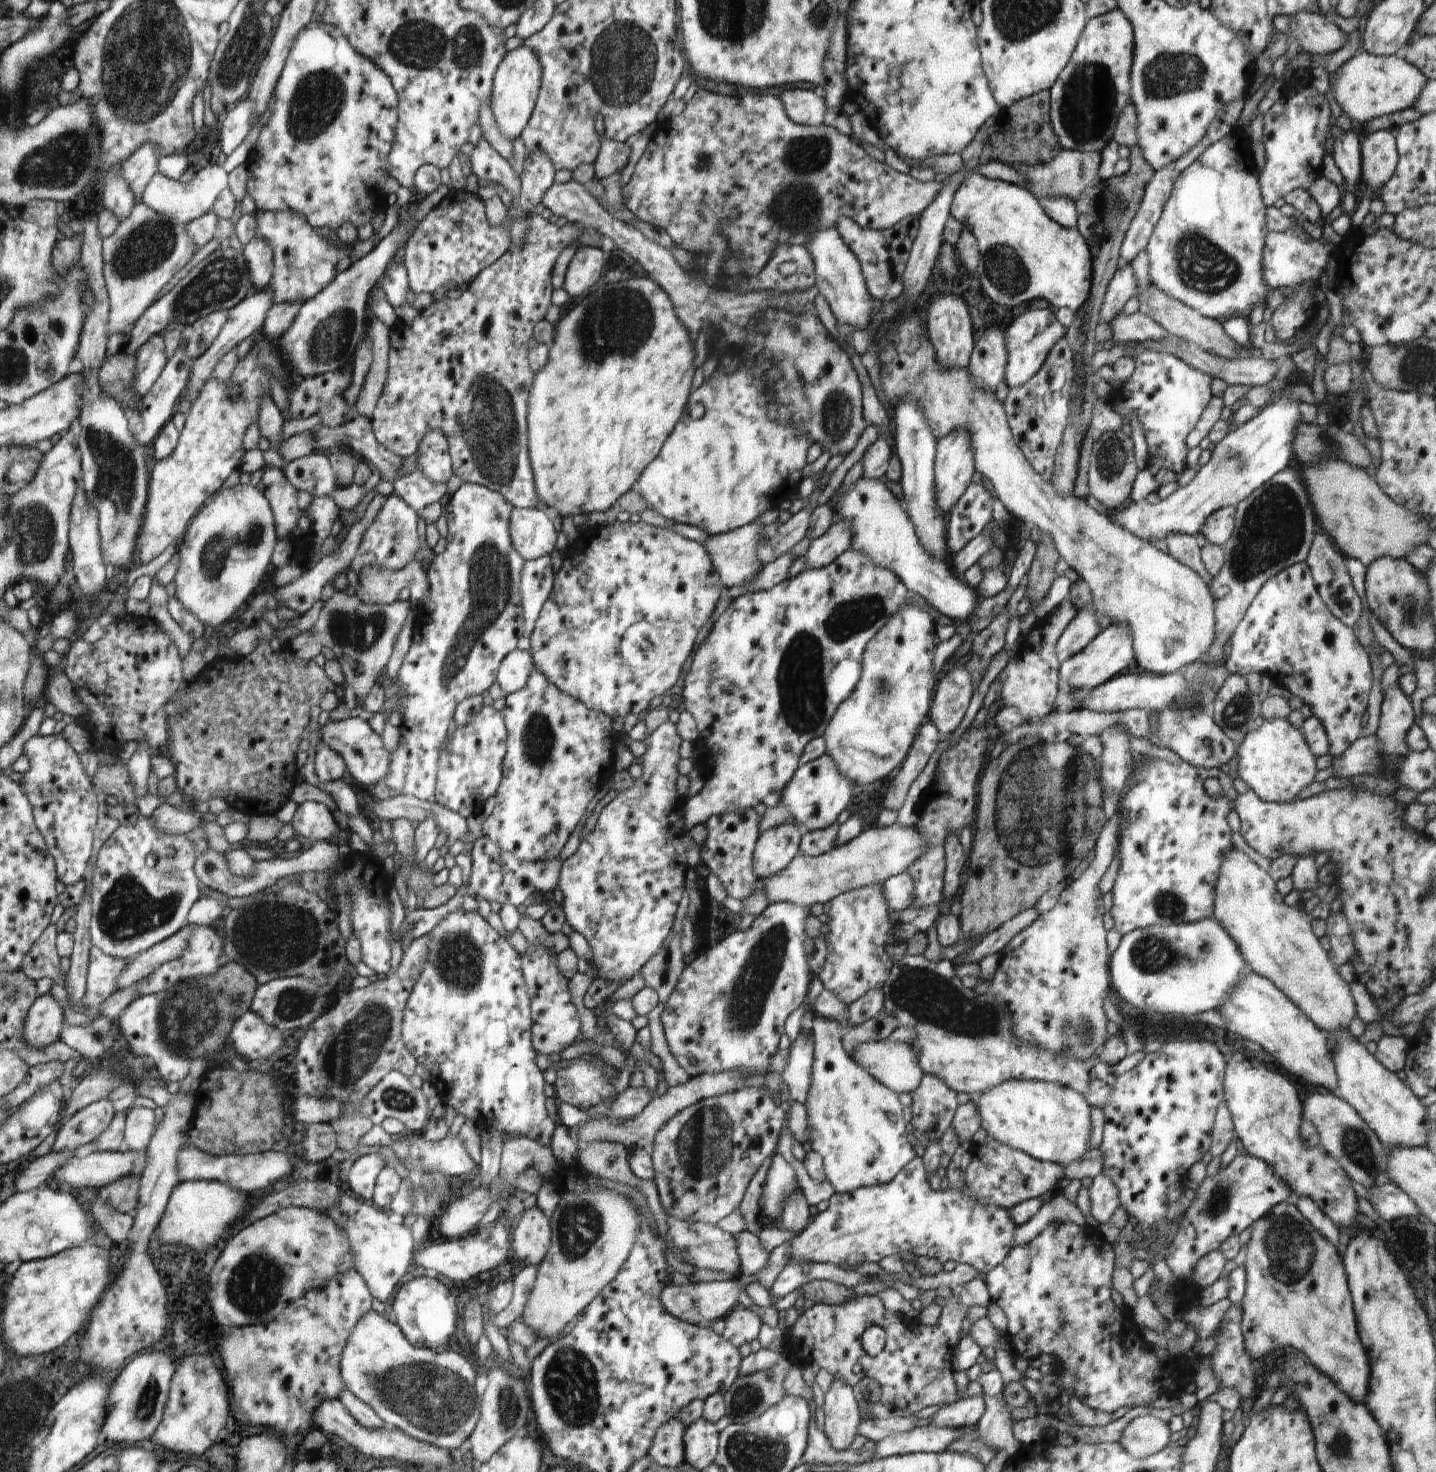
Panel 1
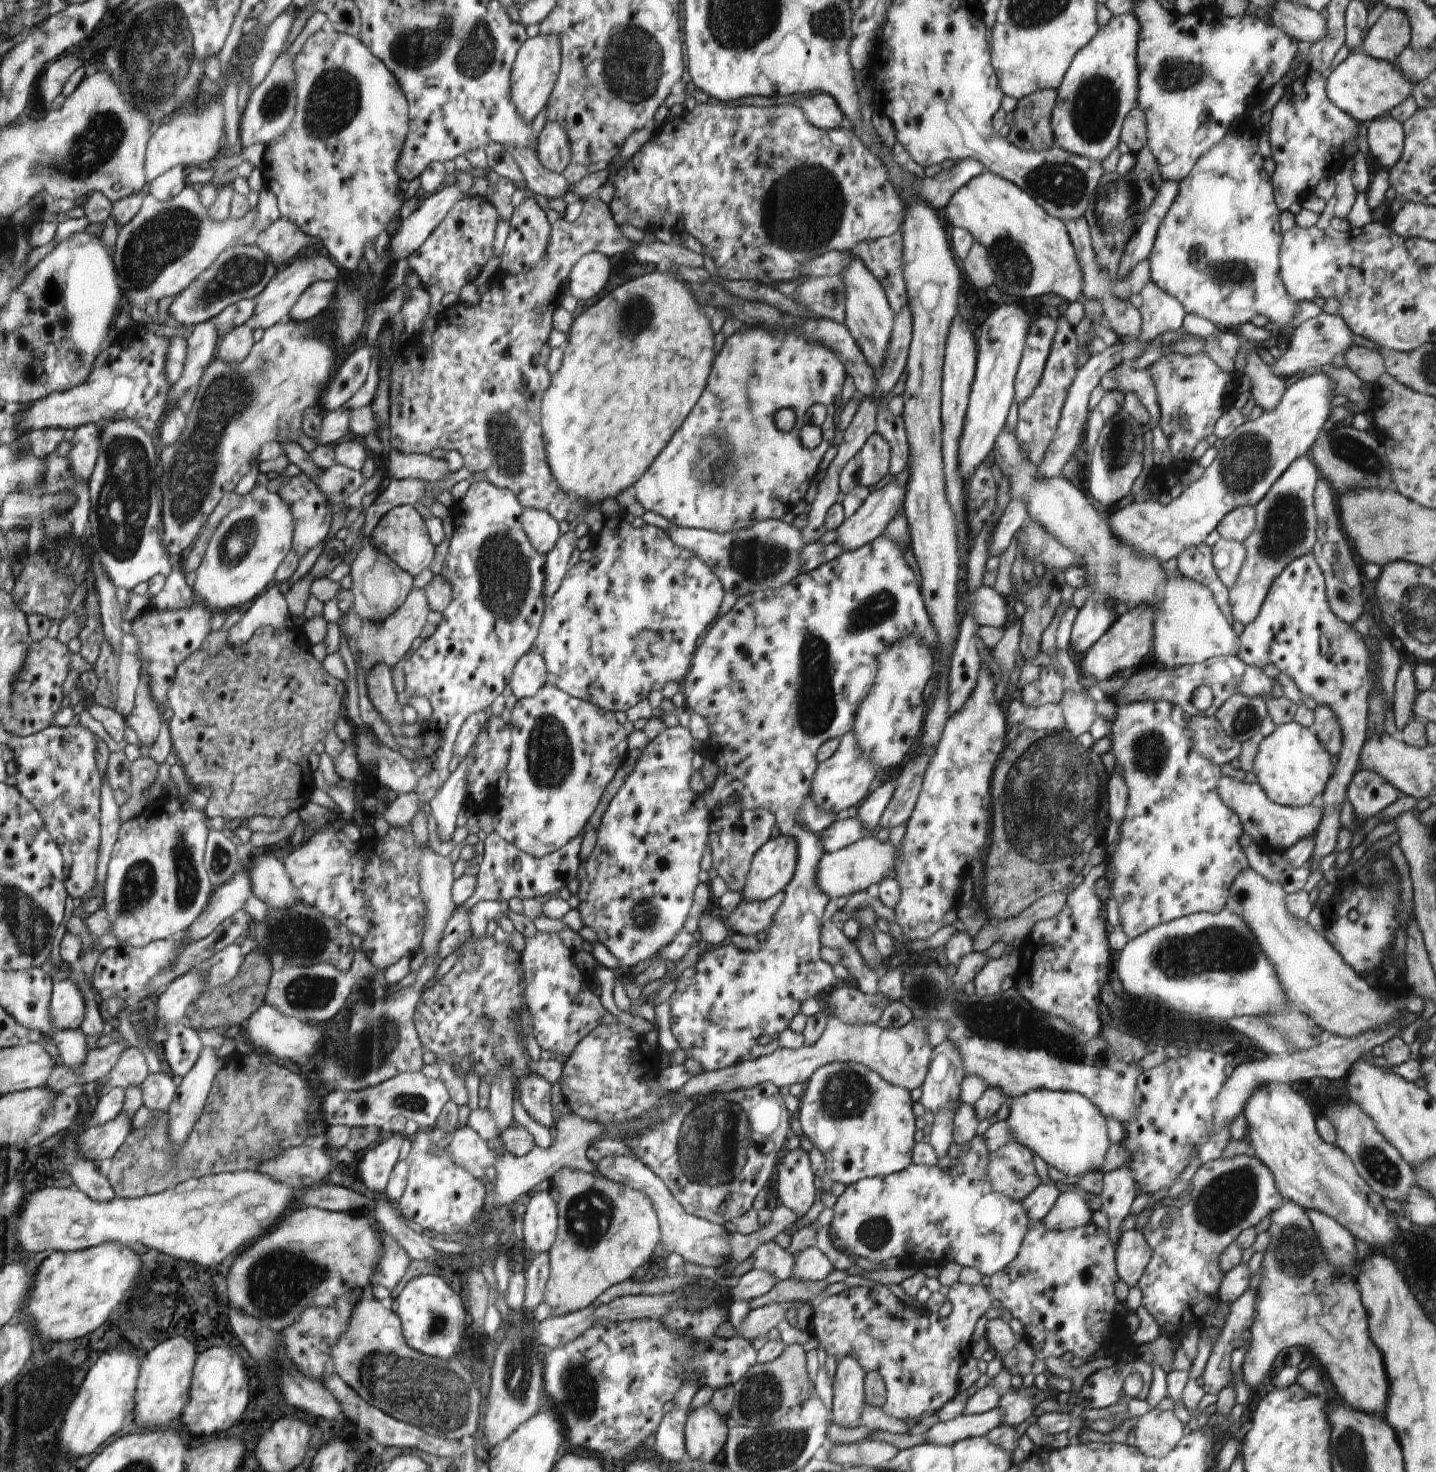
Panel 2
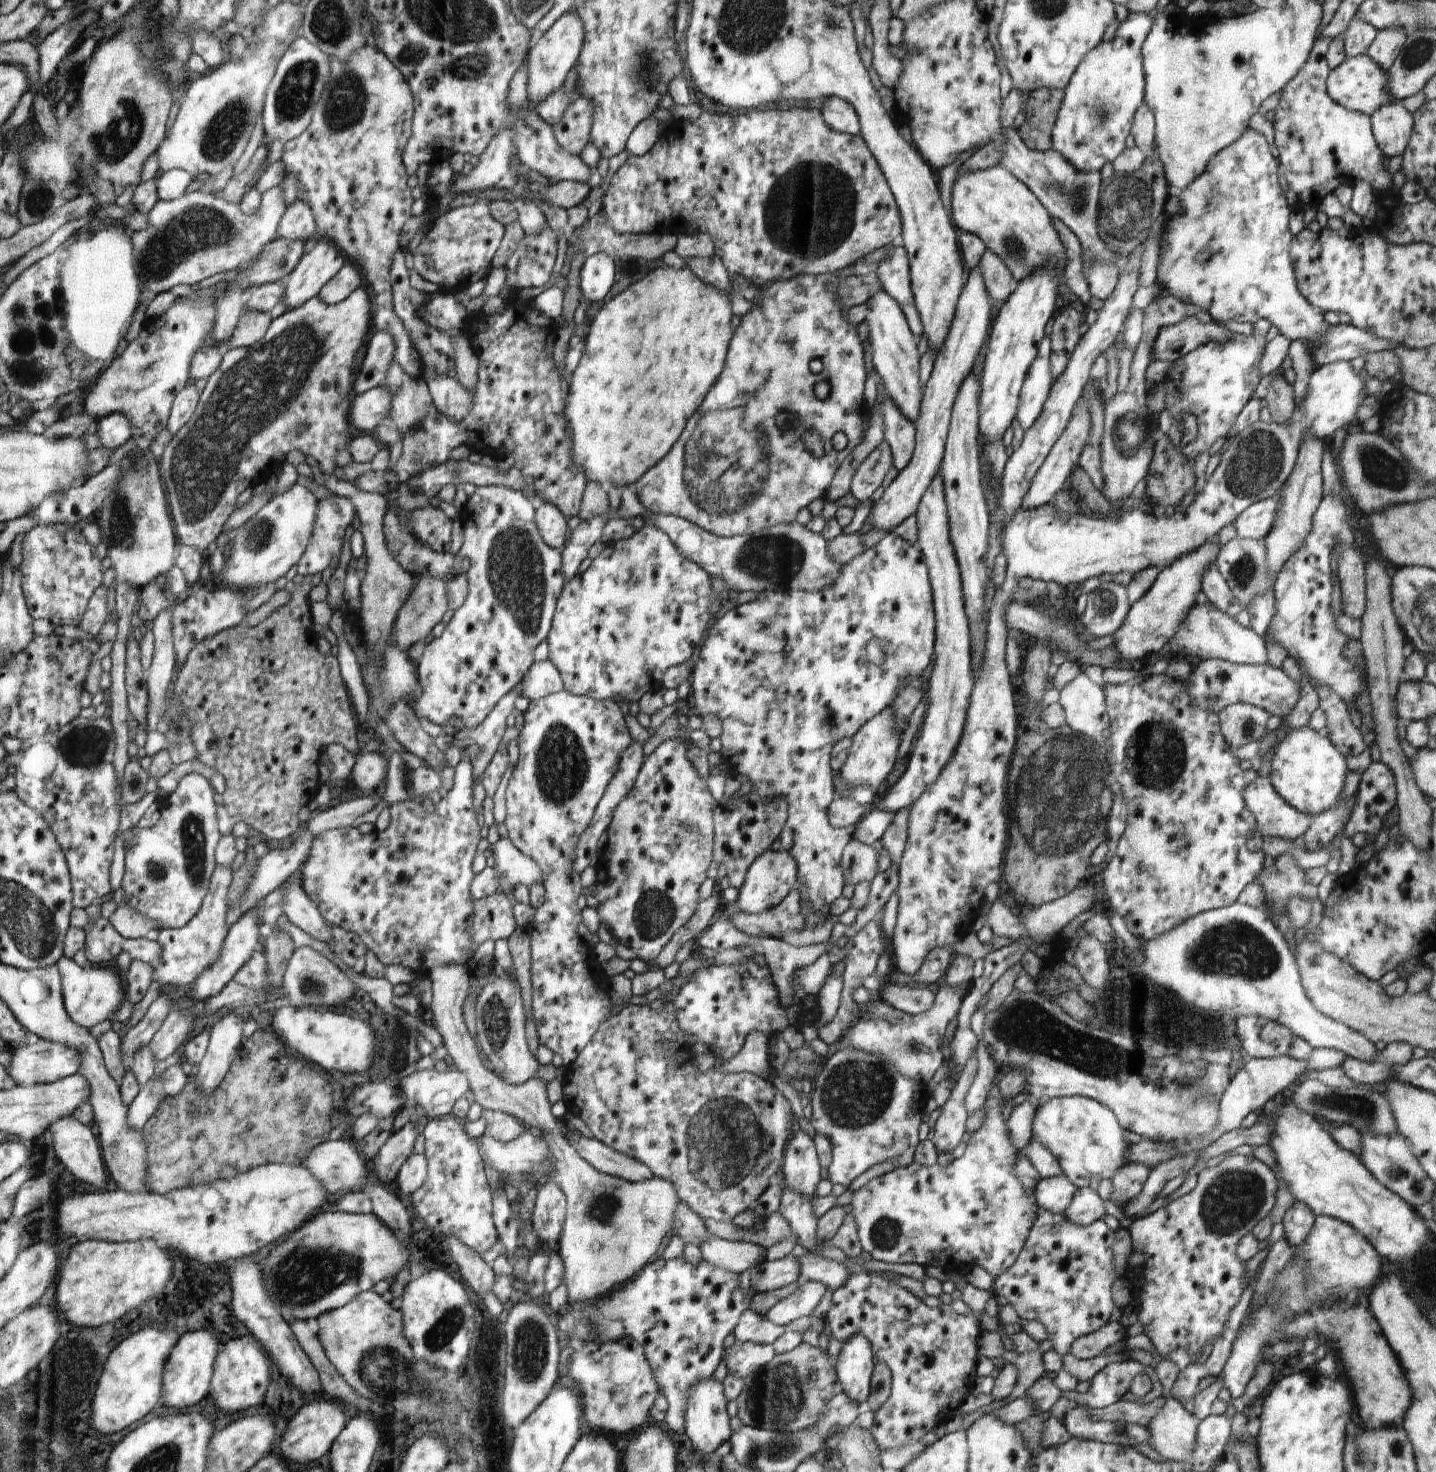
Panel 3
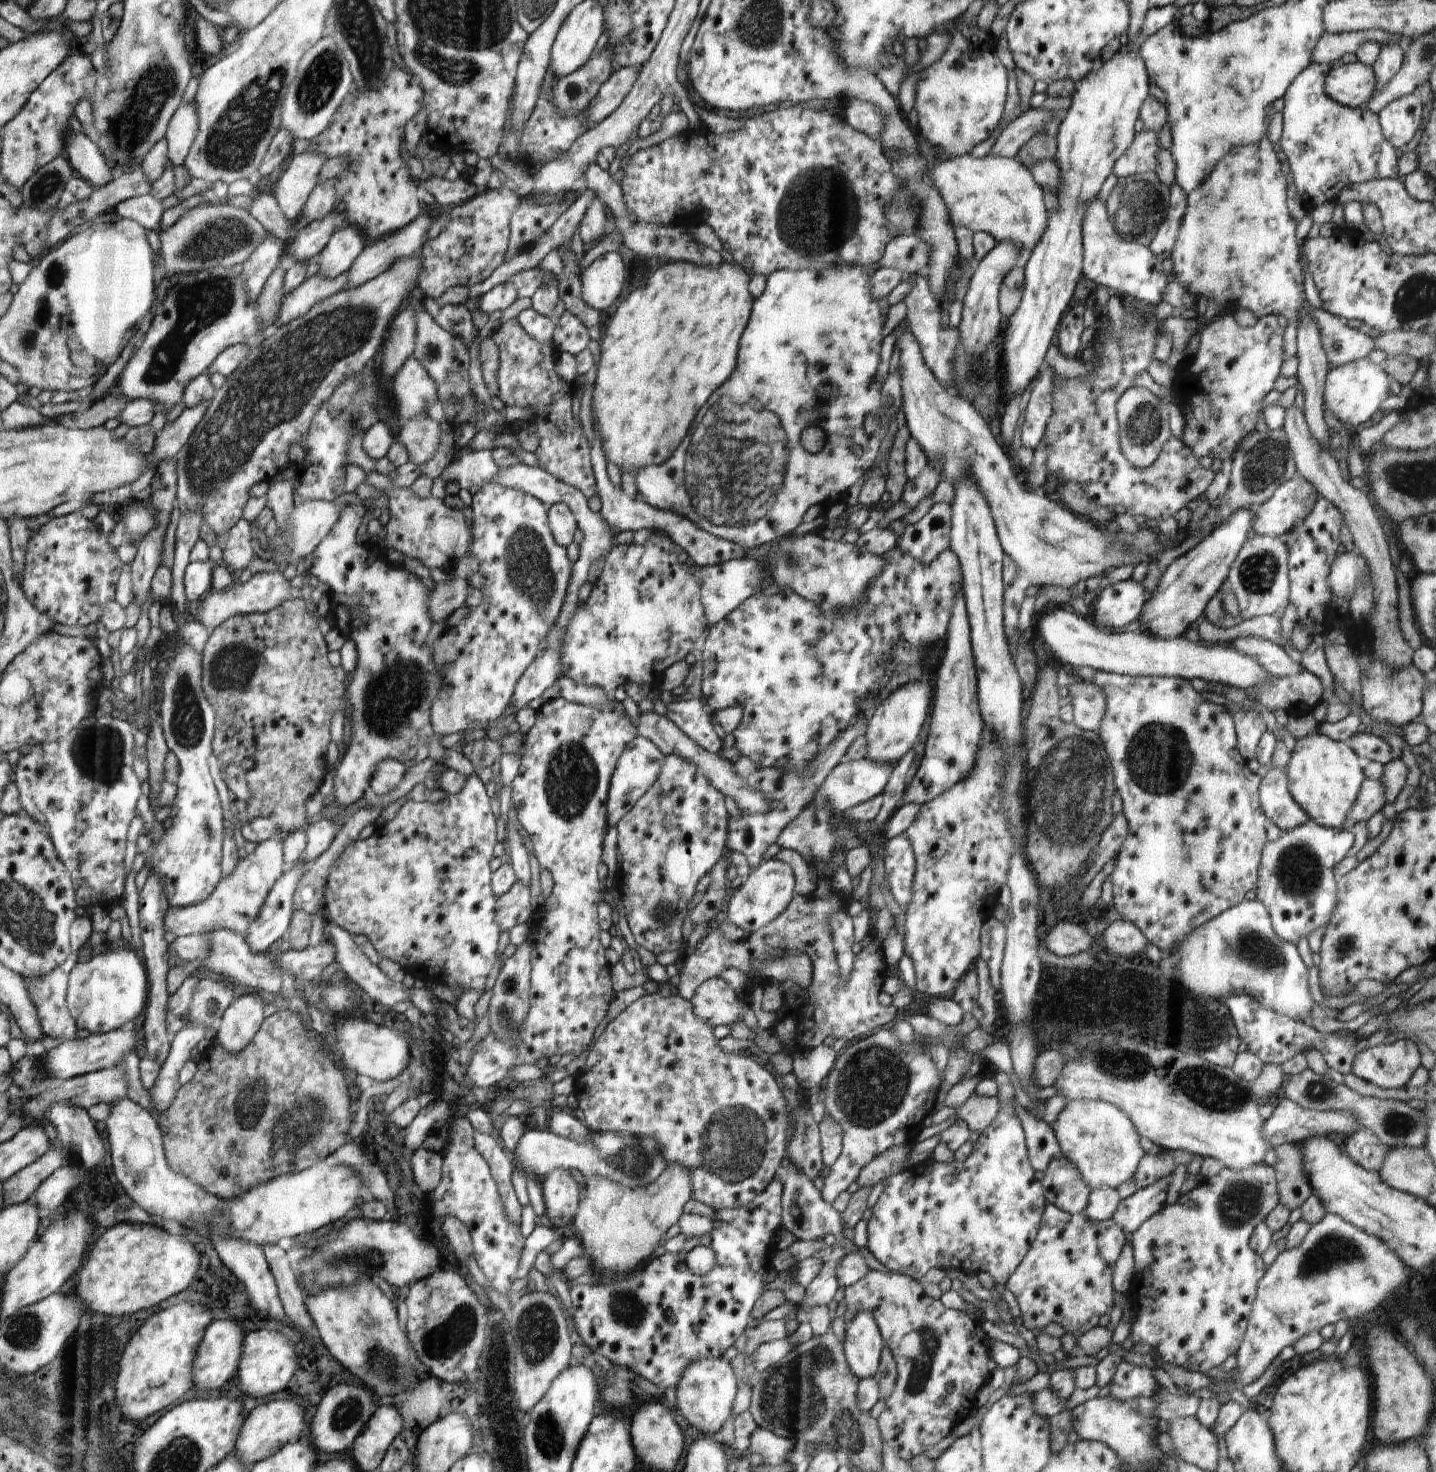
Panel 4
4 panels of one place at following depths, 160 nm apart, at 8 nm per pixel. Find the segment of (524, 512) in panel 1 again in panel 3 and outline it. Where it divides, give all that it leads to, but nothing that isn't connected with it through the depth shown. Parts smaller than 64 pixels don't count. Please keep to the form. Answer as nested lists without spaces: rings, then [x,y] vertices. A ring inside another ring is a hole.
[[[546,501],[535,507],[535,523],[539,527],[540,536],[550,548],[561,550],[566,542],[568,519]]]

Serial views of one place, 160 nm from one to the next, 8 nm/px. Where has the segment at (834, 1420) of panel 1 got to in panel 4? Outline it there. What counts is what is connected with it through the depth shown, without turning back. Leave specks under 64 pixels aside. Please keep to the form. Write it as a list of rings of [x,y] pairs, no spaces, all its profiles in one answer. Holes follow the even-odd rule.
[[[859,1312],[848,1324],[842,1340],[843,1351],[858,1379],[873,1377],[879,1367],[883,1340],[872,1313]]]

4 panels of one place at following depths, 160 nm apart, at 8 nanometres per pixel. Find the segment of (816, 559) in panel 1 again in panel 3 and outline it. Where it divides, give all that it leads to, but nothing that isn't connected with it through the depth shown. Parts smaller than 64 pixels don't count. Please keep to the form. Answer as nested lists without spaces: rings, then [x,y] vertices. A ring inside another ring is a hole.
[[[979,268],[972,269],[960,293],[948,336],[935,356],[932,373],[923,387],[919,415],[914,422],[916,446],[912,458],[892,483],[885,488],[882,497],[872,505],[866,520],[870,523],[871,529],[884,530],[889,533],[902,524],[906,518],[914,515],[932,478],[935,477],[936,472],[940,471],[954,399],[960,383],[968,373],[972,373],[972,366],[980,347],[987,342],[990,329],[992,329],[991,322],[995,308],[995,304],[986,292]]]

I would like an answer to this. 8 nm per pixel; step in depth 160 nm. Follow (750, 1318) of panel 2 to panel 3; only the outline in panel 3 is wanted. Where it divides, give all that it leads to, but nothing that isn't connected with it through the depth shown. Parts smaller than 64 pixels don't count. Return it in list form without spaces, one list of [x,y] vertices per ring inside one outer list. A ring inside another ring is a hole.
[[[818,1281],[803,1282],[792,1294],[771,1306],[763,1317],[773,1325],[787,1327],[792,1320],[811,1315],[826,1289]]]

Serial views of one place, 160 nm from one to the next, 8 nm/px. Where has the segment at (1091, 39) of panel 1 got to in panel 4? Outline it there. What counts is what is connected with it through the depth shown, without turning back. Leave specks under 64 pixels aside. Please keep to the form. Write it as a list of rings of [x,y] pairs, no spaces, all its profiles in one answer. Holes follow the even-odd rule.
[[[1166,5],[1158,8],[1149,8],[1145,14],[1140,32],[1134,41],[1124,41],[1126,47],[1121,47],[1109,60],[1101,60],[1101,66],[1096,72],[1089,72],[1082,80],[1075,84],[1072,94],[1072,103],[1067,109],[1057,132],[1057,151],[1054,160],[1061,172],[1061,185],[1058,188],[1057,199],[1059,207],[1056,212],[1048,213],[1048,222],[1039,243],[1032,249],[1023,266],[1025,270],[1024,286],[1018,308],[1009,319],[1005,320],[1001,331],[1001,364],[1003,377],[1001,378],[1001,392],[1010,400],[1028,388],[1028,385],[1037,376],[1045,365],[1046,351],[1056,328],[1060,324],[1065,312],[1070,308],[1070,301],[1076,284],[1083,276],[1083,244],[1082,219],[1085,204],[1098,196],[1104,180],[1113,172],[1116,160],[1122,156],[1135,137],[1134,126],[1139,118],[1142,103],[1148,98],[1149,76],[1146,65],[1141,57],[1141,44],[1155,32],[1164,28],[1174,20],[1174,13],[1178,10],[1175,5]]]

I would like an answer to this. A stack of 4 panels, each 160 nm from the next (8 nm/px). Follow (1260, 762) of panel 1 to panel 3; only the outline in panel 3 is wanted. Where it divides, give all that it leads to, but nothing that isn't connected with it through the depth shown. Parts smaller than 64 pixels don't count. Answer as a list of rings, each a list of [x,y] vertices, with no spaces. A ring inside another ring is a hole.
[[[1308,725],[1290,731],[1276,742],[1270,762],[1269,777],[1276,792],[1298,812],[1313,816],[1338,804],[1345,778],[1350,771],[1345,756],[1330,737],[1322,736]]]

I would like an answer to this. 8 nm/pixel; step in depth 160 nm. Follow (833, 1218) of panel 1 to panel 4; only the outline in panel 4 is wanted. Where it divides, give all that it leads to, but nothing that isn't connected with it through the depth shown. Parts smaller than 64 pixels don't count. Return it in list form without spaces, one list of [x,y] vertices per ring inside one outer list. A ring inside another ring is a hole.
[[[1000,1103],[992,1122],[979,1132],[973,1150],[964,1161],[939,1163],[934,1158],[914,1165],[883,1181],[884,1190],[873,1206],[867,1225],[867,1249],[893,1273],[918,1280],[930,1270],[956,1268],[962,1273],[989,1272],[1001,1294],[1008,1277],[1031,1247],[1047,1205],[1043,1184],[1034,1179],[1025,1134],[1012,1103]]]

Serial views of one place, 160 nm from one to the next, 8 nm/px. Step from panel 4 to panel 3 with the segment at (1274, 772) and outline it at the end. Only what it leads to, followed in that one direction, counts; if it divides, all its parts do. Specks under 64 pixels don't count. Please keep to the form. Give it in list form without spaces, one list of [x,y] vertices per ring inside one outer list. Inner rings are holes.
[[[1256,776],[1248,783],[1242,791],[1246,808],[1255,816],[1257,830],[1262,836],[1279,836],[1285,840],[1297,842],[1301,836],[1310,828],[1313,821],[1313,815],[1298,812],[1293,806],[1290,806],[1272,786],[1269,776]]]

